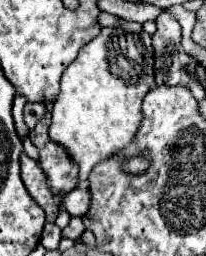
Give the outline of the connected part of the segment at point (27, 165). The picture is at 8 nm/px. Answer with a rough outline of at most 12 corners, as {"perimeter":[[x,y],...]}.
{"perimeter":[[21,156],[21,178],[29,194],[55,222],[59,206],[41,166]]}

